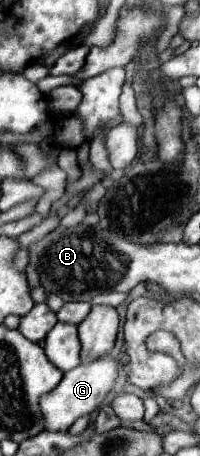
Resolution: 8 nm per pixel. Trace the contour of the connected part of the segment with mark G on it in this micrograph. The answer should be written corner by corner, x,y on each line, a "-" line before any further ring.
109,354
103,358
97,358
97,360
91,360
91,362
83,362
77,368
65,372
59,386
53,388
51,392
43,394
39,400
45,430
47,432
67,432
69,426
79,416
91,414
93,410
99,408
99,404
105,400
105,396
113,390
115,380
117,380
117,364

